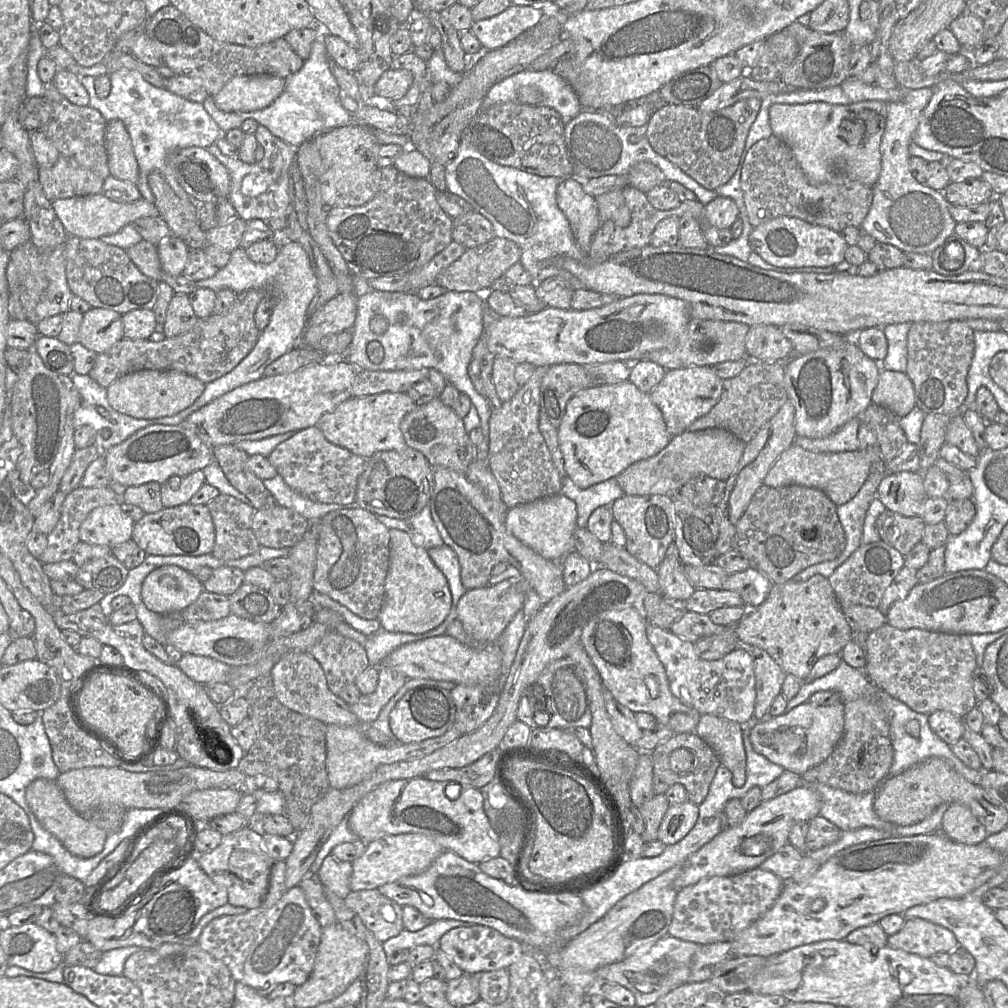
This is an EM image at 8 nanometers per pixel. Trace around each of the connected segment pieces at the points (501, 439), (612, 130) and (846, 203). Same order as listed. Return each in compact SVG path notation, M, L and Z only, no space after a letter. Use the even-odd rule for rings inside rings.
M537 367L527 383L501 408L493 410L489 419L487 463L499 485L501 500L508 510L561 491L559 472L539 430L540 387L550 367Z
M582 109L576 117L564 124L564 141L568 157L573 166L573 175L580 181L590 178L607 176L607 175L626 175L630 168L638 162L649 162L657 166L664 174L666 181L673 181L682 184L696 195L696 200L703 205L708 204L717 196L716 190L708 190L696 182L693 178L683 172L678 166L671 163L666 158L660 156L651 148L646 137L647 125L640 127L621 127L618 126L612 116L607 112ZM630 135L636 135L639 139L637 142L630 142Z
M775 135L759 140L747 151L741 168L741 189L748 220L753 227L780 216L789 216L830 228L839 233L848 226L861 227L871 208L874 195L872 187L850 179L841 171L835 171L825 183L811 184L792 149Z

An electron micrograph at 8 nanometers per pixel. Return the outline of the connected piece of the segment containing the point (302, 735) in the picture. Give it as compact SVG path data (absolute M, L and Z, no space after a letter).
M270 674L257 678L254 682L252 682L247 687L247 689L245 689L244 692L238 692L237 695L243 695L246 701L248 702L248 706L249 706L248 717L252 720L257 734L257 739L254 745L251 747L251 749L248 752L244 753L244 756L241 759L237 769L242 773L244 773L244 775L246 775L246 777L248 778L255 778L257 775L265 775L273 778L278 783L278 790L282 793L285 799L285 814L282 815L286 816L287 819L290 821L291 825L294 828L294 835L295 835L295 833L301 832L306 827L309 821L309 816L310 816L312 806L316 804L318 801L320 801L330 789L327 770L326 770L326 727L327 725L325 725L323 722L319 720L304 716L283 706L275 695L273 680Z

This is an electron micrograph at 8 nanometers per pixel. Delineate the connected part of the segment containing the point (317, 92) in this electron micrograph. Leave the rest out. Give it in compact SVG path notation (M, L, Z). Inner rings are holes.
M317 38L313 43L310 56L304 61L302 68L285 79L282 94L264 109L249 112L225 112L215 105L213 97L210 95L202 104L218 124L222 136L231 129L241 128L242 123L251 118L296 149L320 133L356 123L354 117L341 104L341 91L330 70L329 60L330 56L322 39Z

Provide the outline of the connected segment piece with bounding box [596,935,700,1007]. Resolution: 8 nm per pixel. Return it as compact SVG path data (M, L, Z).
M666 935L651 946L639 948L632 956L622 961L600 967L596 971L597 981L619 984L627 988L634 994L636 1006L652 1005L660 997L688 982L692 960L699 948L697 943Z

